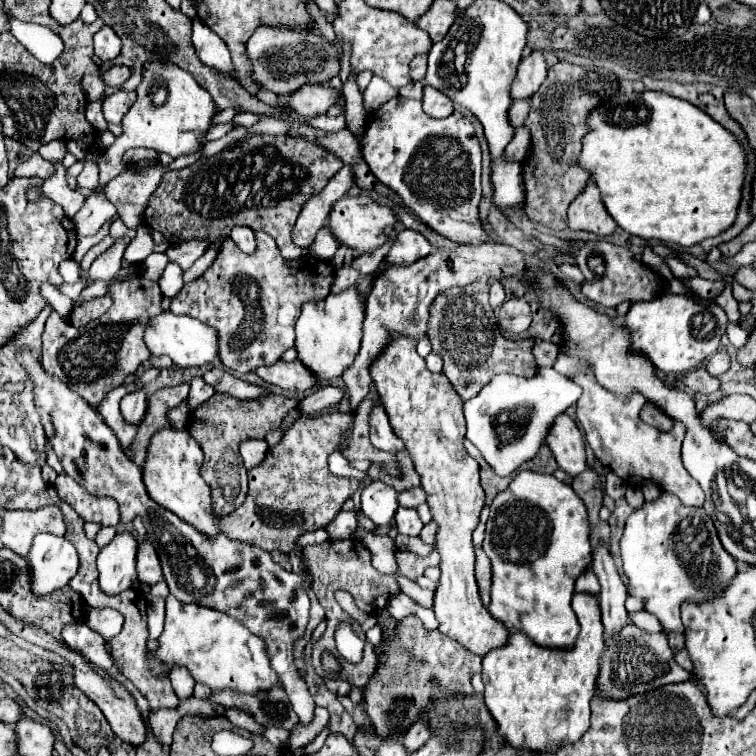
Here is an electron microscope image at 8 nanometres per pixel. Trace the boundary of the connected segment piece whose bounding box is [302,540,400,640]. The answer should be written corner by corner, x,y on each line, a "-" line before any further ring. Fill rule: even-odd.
340,540
340,542
324,542
318,546
306,546
302,548
302,556
304,560
308,560
308,574
312,576
312,590
316,594
316,598
320,600
320,604
326,610
326,620
328,626
332,624
332,640
334,640
334,632
342,622
348,622
354,632
364,638
364,632
360,630
360,626
342,612
342,608
338,606
338,602
334,600
334,592
336,590
346,590
354,596
354,602
358,608
364,608
370,614
376,614
380,610
386,608
388,600
394,598
396,594
400,594
400,586
394,580
394,576
390,574
380,574
374,566
372,566
372,554
370,550
354,540

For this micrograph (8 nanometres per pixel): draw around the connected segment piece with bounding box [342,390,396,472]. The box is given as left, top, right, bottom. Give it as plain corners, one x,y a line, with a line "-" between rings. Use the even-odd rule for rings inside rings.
370,390
368,396
362,400
362,404
356,410
354,416
354,430
352,430
352,438
348,438
348,446
342,448
342,456
348,462
354,460
368,460
372,464
384,464
390,472
396,468
396,456
382,452
378,448
372,446
372,442
368,440
368,412
372,408
376,400
376,392

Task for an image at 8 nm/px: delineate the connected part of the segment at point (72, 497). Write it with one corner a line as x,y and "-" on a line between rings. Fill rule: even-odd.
62,474
56,478
54,488
58,492
58,496
70,504
84,520
88,522
98,522
102,526
116,526
120,522
119,505
110,497
96,497
88,492
84,492
84,488
80,488
80,484
76,484
70,476

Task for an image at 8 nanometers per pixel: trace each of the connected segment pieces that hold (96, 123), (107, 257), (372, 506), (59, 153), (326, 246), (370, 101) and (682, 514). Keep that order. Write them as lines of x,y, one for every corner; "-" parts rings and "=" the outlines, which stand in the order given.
87,102
85,116
92,126
94,126
94,129
98,132
102,133
108,130
107,122
105,121
102,113
101,102
=
130,238
116,240
104,254
99,256
91,265
88,276
81,279
81,282
88,286
98,280
111,280
121,269
121,261
=
370,482
362,490
362,512
376,524
386,526
398,508
398,494
384,482
=
54,140
42,145
38,152
48,161
62,161
66,153
66,143
61,140
=
324,226
324,228
318,232
314,244
308,248
308,252
310,252
314,258
330,260
330,258
334,256
334,252
338,250
338,246
340,246
338,240
332,236
332,232
328,232
328,226
=
374,76
372,82
368,84
368,88
364,90
364,108
368,112
376,112
376,108
380,108
382,104
386,104
396,94
398,94
398,90
394,90
392,86
388,86
382,78
=
662,494
654,502
646,502
626,520
620,538
620,556
628,578
628,596
644,600
644,610
654,614
662,624
662,632
684,632
680,606
684,602
704,602
720,596
728,588
728,580
736,576
736,560
724,552
722,544
710,542
718,536
710,516
702,508
688,508
676,496

